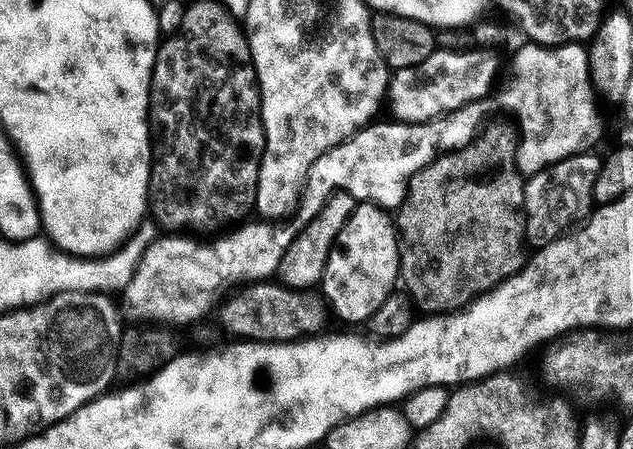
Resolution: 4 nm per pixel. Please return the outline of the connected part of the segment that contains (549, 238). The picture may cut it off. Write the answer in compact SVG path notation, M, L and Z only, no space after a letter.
M594 152L573 154L540 172L529 175L524 185L524 238L531 247L541 248L561 238L575 224L581 223L595 205L594 185L602 167L602 158Z

